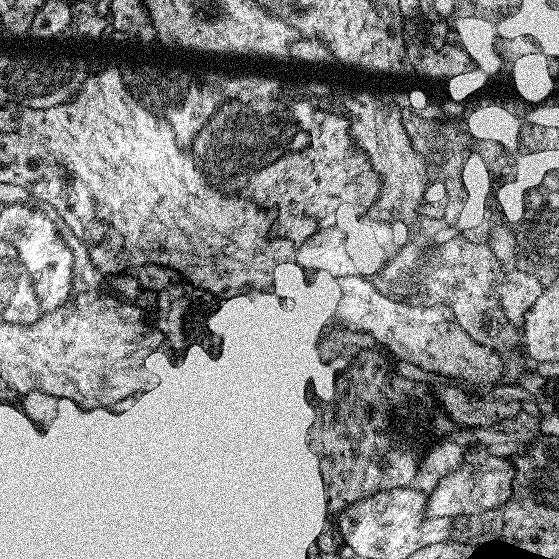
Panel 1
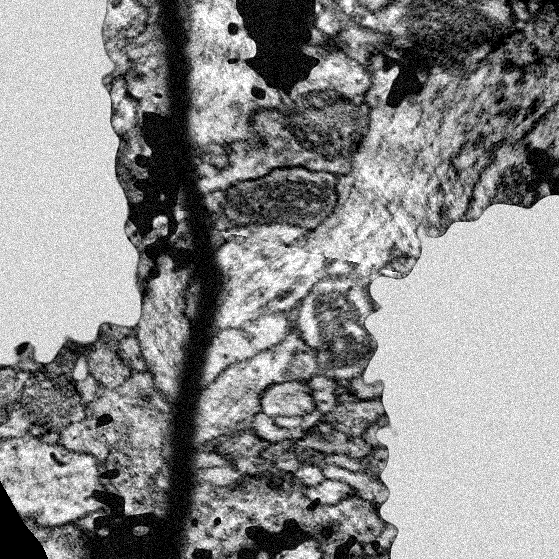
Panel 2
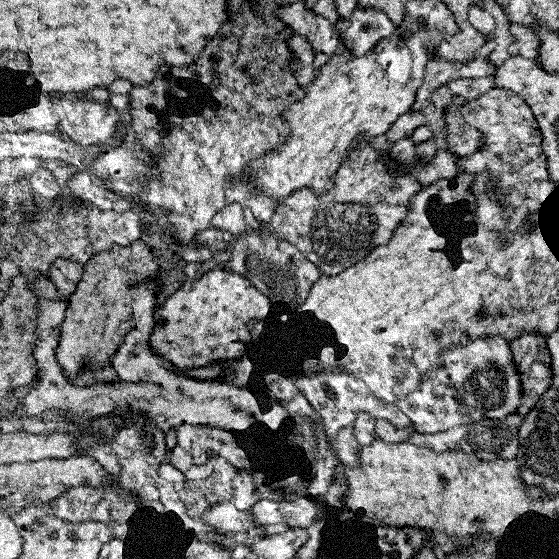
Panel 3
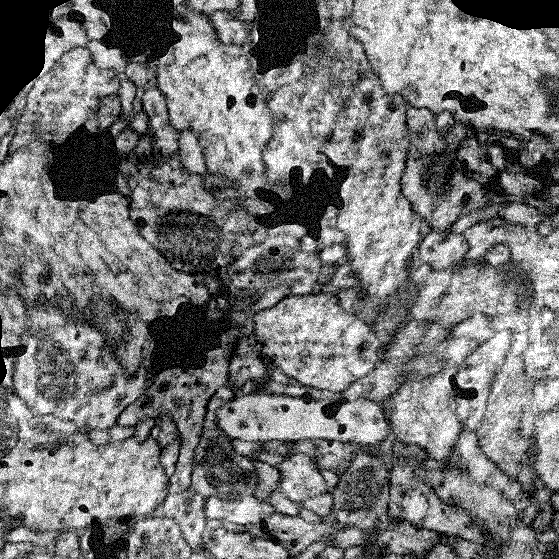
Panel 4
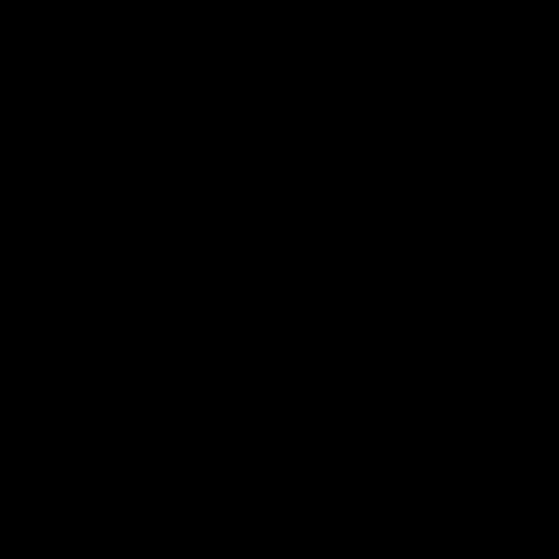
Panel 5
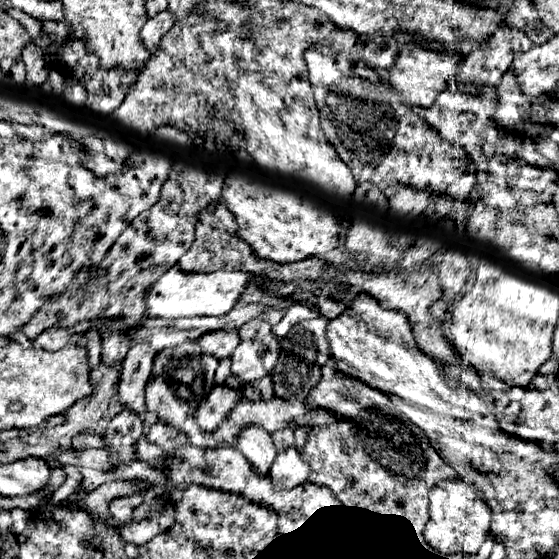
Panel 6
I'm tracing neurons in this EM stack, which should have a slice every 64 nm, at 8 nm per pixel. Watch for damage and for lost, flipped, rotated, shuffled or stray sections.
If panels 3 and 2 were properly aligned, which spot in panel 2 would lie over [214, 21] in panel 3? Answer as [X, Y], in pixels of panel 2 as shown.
[141, 18]

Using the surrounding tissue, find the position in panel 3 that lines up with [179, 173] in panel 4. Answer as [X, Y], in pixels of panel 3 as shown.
[361, 171]

